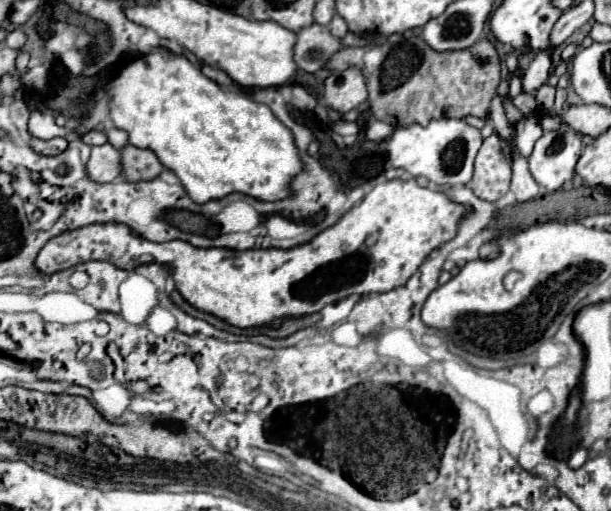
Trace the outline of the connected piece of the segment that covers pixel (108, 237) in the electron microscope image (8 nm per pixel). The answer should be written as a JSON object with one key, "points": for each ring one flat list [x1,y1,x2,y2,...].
{"points":[[393,179,375,185,361,203,357,203,349,213,345,213,333,227,319,233,311,243,293,249,251,249,251,251,231,251,231,249,197,249,185,241,151,243,131,233,129,227,119,223,89,225,75,231,65,231,53,237,37,255,37,269,43,273,55,273,69,269,73,265,101,259,111,261,121,269,135,269,141,259,151,259,155,263,167,263,171,267,173,279,181,295,197,309,217,315,227,323,247,329,257,325,277,327,283,317,317,313,329,303,337,303,349,295,367,295,391,291,407,283,407,277,427,259,427,255,439,245,451,241,457,235,457,227,463,217,471,213,469,207,455,203,441,189,429,189,417,185,415,179]]}

